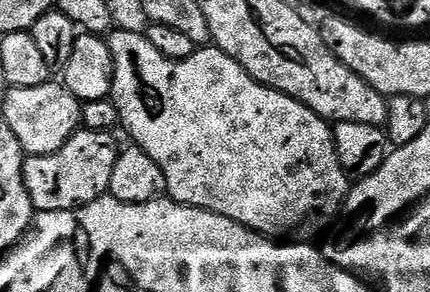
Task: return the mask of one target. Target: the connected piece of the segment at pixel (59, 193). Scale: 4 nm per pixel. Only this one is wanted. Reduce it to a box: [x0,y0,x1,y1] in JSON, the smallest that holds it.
[24,129,118,212]

